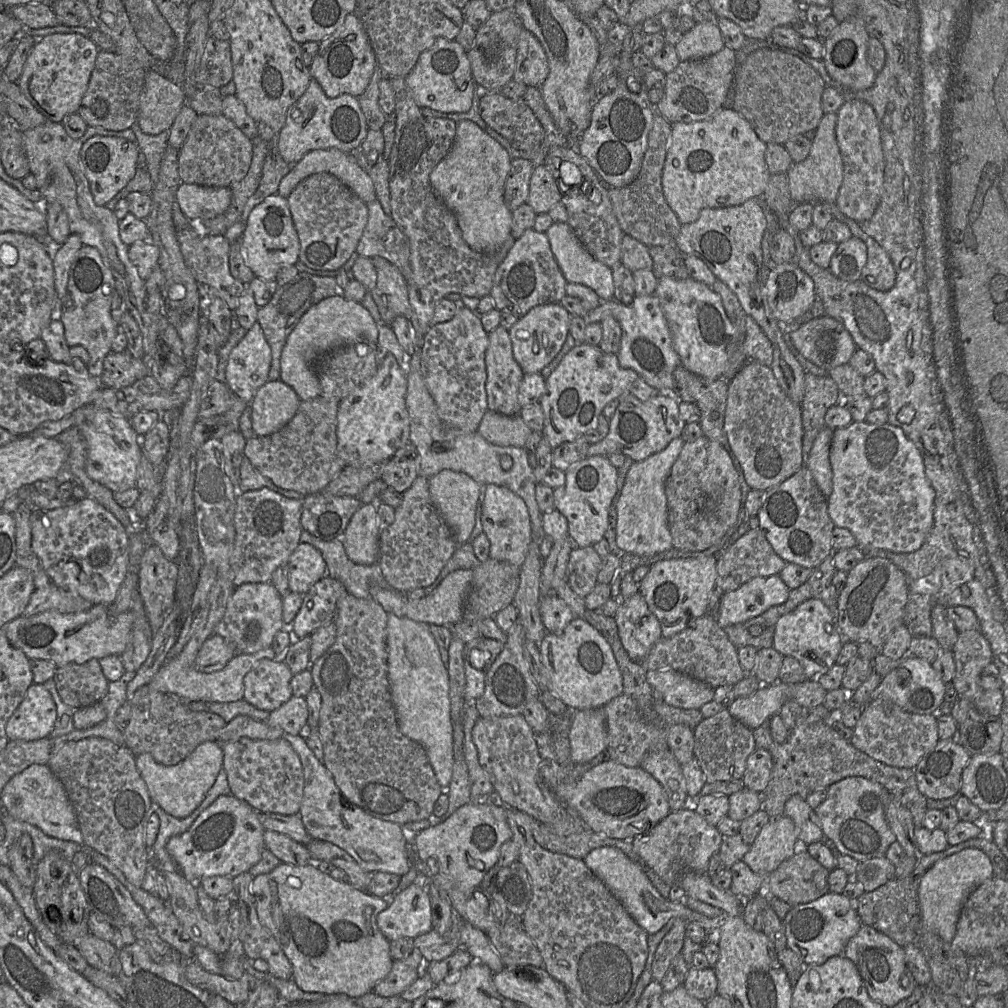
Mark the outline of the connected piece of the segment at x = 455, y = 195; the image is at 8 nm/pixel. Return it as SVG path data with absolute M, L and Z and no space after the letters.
M456 123L456 135L449 153L430 173L434 192L450 209L465 242L475 251L494 253L512 238L512 211L504 201L506 177L512 159L506 149L482 131L475 123Z

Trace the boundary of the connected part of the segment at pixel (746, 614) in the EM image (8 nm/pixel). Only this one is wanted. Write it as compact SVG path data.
M779 574L753 578L738 589L724 593L717 622L723 629L746 622L773 606L783 604L789 593L790 589Z

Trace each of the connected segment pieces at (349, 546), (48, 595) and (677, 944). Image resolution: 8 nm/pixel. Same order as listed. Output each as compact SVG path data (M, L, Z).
M361 504L341 537L347 556L357 564L372 565L378 561L380 530L377 507L379 504Z
M51 582L48 586L34 590L21 616L31 617L45 611L77 613L87 611L92 606L90 601Z
M676 919L674 926L659 944L652 962L652 979L661 982L673 958L681 953L688 922Z

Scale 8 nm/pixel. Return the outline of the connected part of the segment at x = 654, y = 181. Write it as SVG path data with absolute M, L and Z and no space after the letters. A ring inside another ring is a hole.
M659 113L655 114L648 136L648 148L635 179L620 188L608 190L613 212L625 234L647 247L675 244L681 229L681 222L669 206L662 188L662 171L667 156L672 124Z

